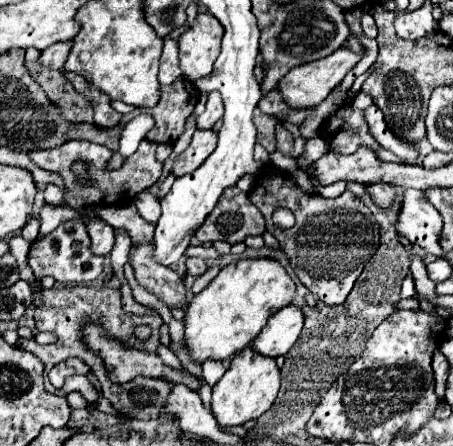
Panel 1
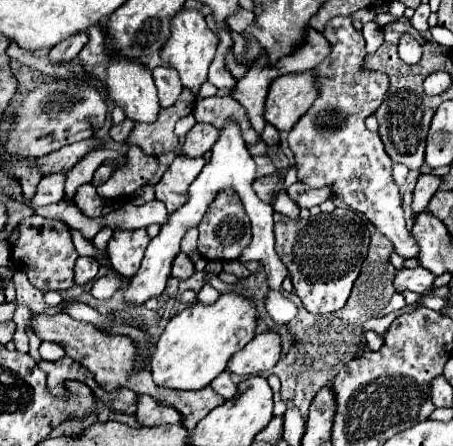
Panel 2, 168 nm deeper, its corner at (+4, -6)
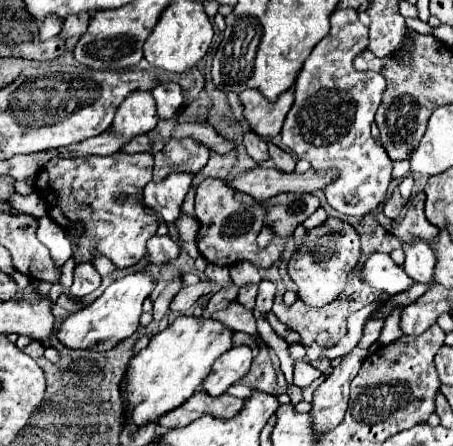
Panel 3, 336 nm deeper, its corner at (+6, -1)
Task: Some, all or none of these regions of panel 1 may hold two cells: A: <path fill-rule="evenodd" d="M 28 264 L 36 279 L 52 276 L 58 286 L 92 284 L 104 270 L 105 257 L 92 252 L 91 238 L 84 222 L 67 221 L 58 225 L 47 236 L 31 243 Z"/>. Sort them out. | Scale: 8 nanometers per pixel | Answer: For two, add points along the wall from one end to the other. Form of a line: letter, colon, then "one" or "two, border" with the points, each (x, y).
A: one

